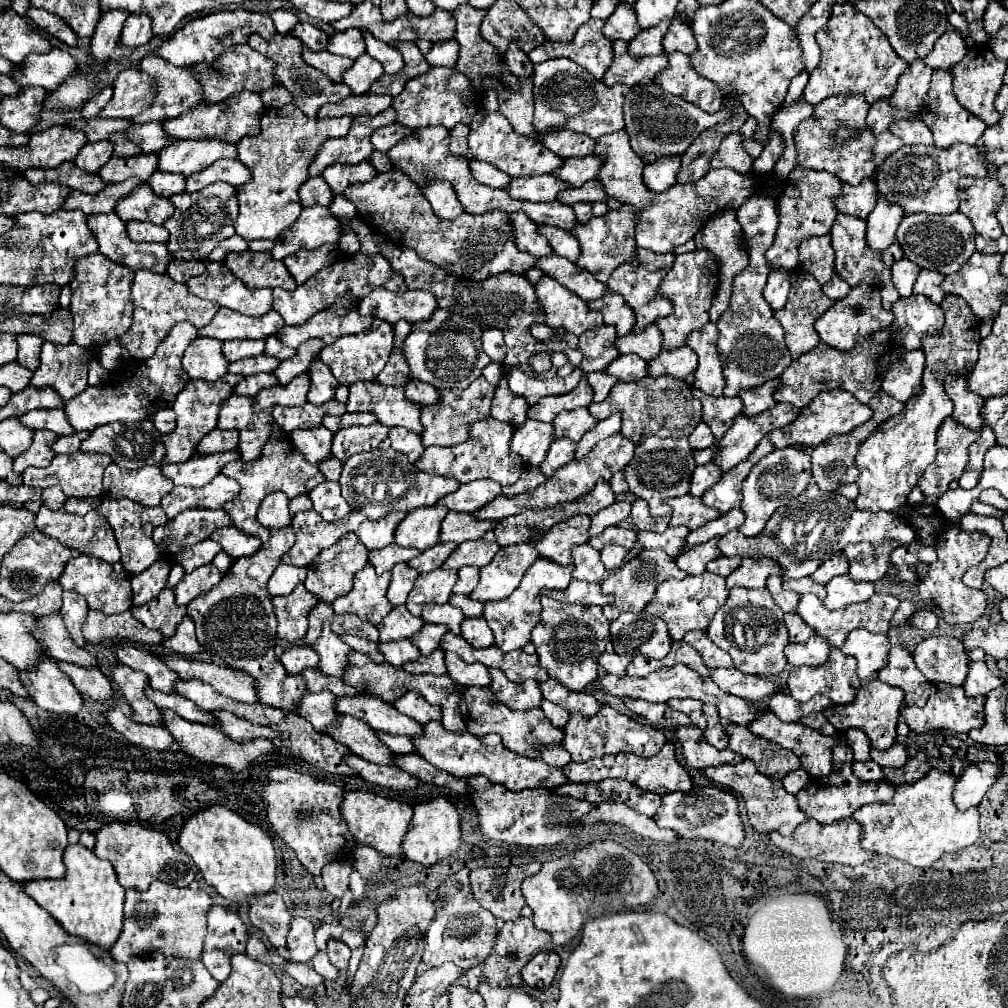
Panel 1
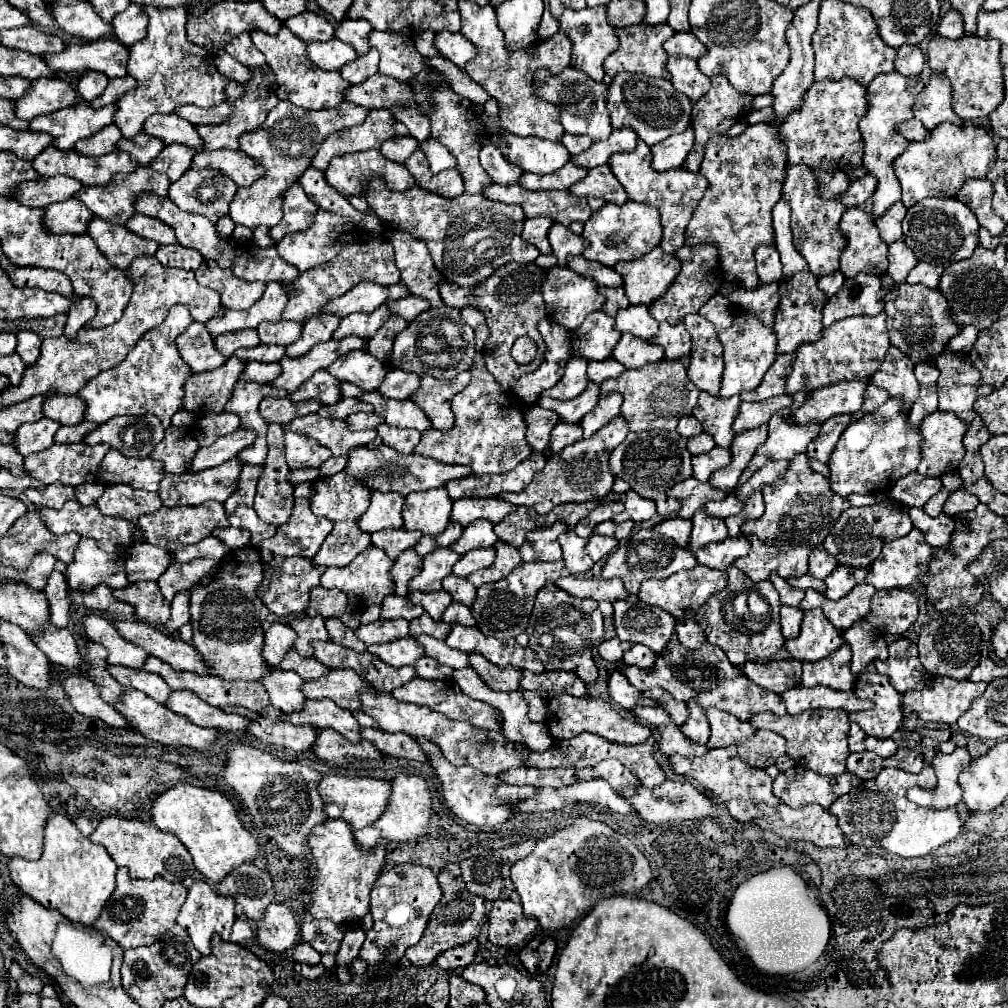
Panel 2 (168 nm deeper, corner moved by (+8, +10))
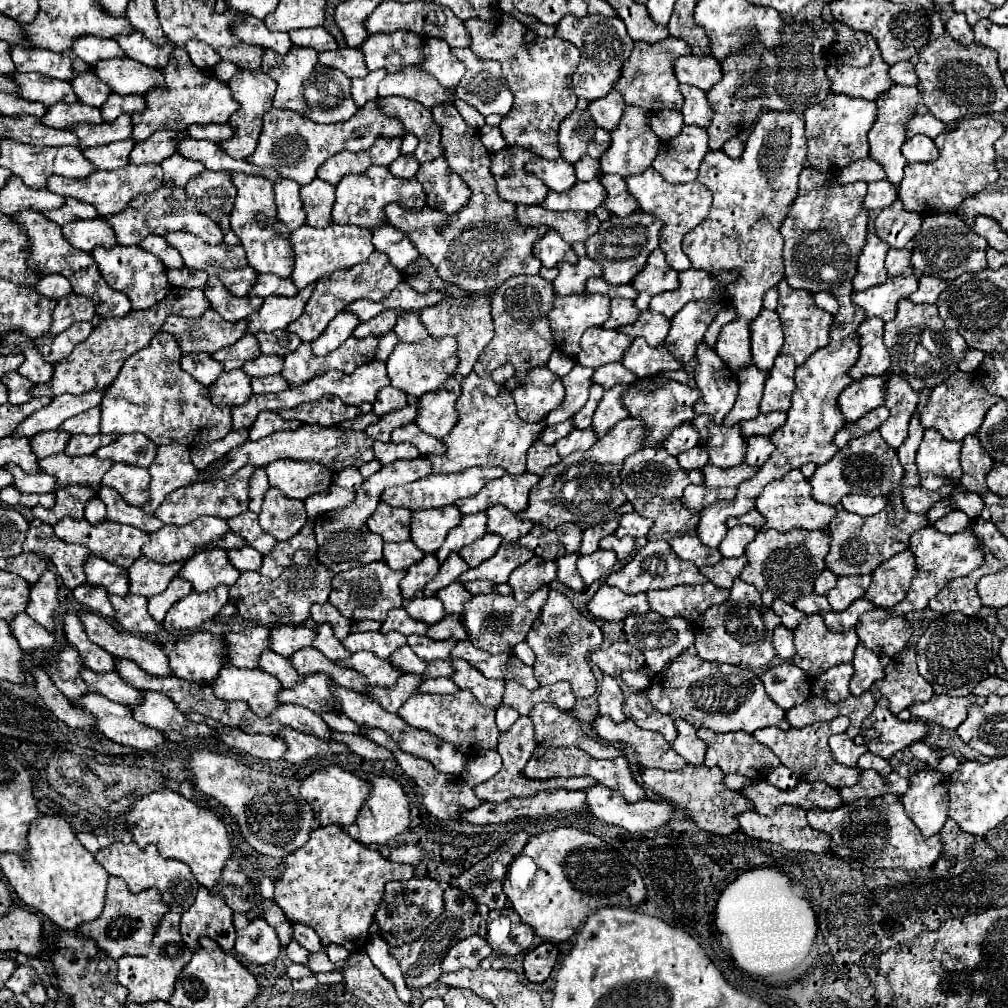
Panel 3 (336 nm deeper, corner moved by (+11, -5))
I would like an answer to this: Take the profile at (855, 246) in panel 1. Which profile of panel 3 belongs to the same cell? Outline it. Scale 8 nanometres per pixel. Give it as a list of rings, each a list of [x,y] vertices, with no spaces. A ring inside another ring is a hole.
[[[867,234],[867,242],[857,260],[857,274],[853,276],[853,290],[867,290],[887,280],[885,254],[889,246],[877,234]]]

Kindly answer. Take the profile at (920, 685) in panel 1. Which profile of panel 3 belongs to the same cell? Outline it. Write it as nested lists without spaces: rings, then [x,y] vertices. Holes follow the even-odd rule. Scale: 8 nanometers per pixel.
[[[905,648],[901,654],[891,658],[885,666],[885,678],[877,682],[877,688],[889,700],[889,710],[893,714],[899,714],[911,704],[925,702],[933,696],[927,680],[917,672],[915,648]]]

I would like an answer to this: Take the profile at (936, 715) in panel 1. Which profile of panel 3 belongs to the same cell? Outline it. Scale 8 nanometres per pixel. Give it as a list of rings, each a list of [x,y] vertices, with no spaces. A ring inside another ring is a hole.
[[[973,694],[965,698],[931,696],[931,700],[911,706],[909,712],[917,720],[925,720],[929,724],[937,724],[947,730],[957,730],[959,724],[967,718],[967,708],[973,704],[977,704],[977,696]]]

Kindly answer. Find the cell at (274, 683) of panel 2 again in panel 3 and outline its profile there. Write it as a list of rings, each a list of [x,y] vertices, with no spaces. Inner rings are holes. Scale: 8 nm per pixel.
[[[225,666],[221,670],[217,686],[213,686],[213,692],[219,698],[243,700],[261,718],[271,716],[271,712],[279,706],[279,690],[281,682],[277,682],[277,678],[265,672],[249,672],[247,668],[237,666]]]

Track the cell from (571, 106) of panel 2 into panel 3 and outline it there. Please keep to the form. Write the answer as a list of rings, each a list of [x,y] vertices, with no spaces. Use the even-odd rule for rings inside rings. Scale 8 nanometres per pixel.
[[[575,110],[561,122],[559,150],[561,156],[571,164],[575,164],[583,154],[601,158],[609,144],[609,132],[601,130],[587,110]]]

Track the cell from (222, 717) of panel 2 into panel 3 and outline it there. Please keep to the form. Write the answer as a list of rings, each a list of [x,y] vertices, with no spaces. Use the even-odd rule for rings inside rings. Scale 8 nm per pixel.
[[[145,692],[145,698],[133,710],[133,716],[141,724],[161,730],[171,742],[211,736],[211,728],[207,724],[189,722],[187,716],[177,710],[173,700],[161,692]]]

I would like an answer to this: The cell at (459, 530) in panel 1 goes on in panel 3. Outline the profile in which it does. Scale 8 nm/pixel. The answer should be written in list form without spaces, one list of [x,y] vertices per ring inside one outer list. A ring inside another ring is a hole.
[[[491,506],[487,510],[487,532],[499,534],[505,542],[511,542],[511,540],[517,540],[519,536],[525,536],[531,528],[533,528],[533,524],[517,520],[515,514],[509,512],[507,508]]]

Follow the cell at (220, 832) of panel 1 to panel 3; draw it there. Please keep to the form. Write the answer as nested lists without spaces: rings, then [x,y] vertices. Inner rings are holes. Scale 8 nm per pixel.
[[[159,790],[137,800],[127,816],[127,824],[139,848],[155,844],[161,856],[185,862],[197,882],[209,890],[217,884],[225,862],[231,858],[231,838],[225,824],[211,810],[201,808],[171,790]]]

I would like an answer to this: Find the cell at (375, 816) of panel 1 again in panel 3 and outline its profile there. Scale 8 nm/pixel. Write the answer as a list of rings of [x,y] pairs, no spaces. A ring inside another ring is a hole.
[[[329,766],[321,772],[315,772],[301,782],[301,794],[313,808],[313,814],[315,814],[315,818],[319,818],[321,826],[335,824],[335,826],[345,828],[349,824],[355,824],[365,800],[369,798],[369,792],[371,792],[369,782],[365,782],[359,776],[355,776],[343,768],[337,768],[337,766]]]

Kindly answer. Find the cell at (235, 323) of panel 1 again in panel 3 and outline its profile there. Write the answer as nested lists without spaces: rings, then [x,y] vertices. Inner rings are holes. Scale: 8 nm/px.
[[[313,284],[301,290],[293,298],[285,298],[285,296],[265,298],[263,306],[257,312],[253,312],[253,316],[247,318],[247,334],[257,334],[259,330],[263,332],[285,330],[293,320],[297,320],[303,314],[303,308],[311,292],[313,292]]]

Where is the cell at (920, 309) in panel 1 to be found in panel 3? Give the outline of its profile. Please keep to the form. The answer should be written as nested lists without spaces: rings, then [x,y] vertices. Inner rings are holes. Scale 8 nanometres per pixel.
[[[907,298],[897,304],[897,316],[885,324],[883,340],[891,354],[891,372],[907,380],[915,392],[925,386],[933,388],[941,384],[945,376],[957,372],[967,350],[963,336],[957,336],[957,332],[949,332],[943,326],[935,304],[913,304]]]

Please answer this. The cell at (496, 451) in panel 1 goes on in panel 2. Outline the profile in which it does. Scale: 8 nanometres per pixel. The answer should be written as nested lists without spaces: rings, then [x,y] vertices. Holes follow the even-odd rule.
[[[476,353],[470,373],[472,379],[468,387],[452,397],[452,407],[456,407],[456,425],[448,433],[440,433],[436,429],[424,431],[414,453],[442,463],[468,465],[474,475],[506,473],[532,453],[532,447],[526,441],[524,405],[512,391],[504,391],[498,385],[486,369],[482,353]]]

